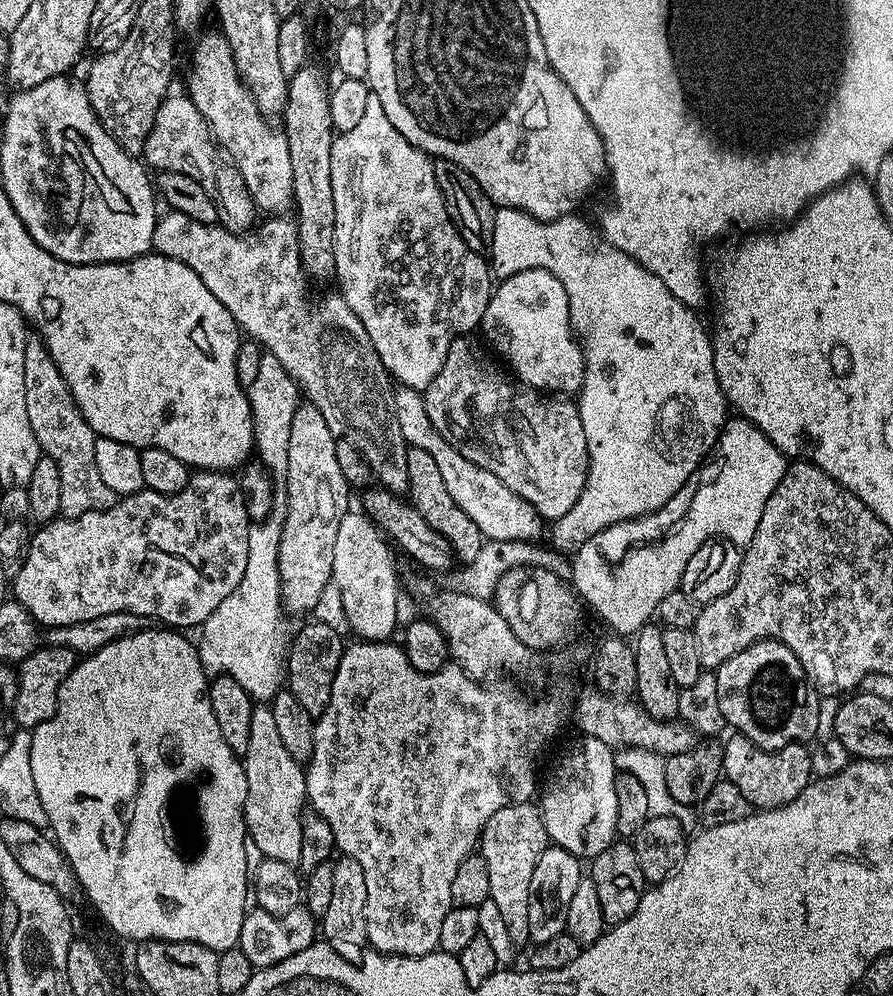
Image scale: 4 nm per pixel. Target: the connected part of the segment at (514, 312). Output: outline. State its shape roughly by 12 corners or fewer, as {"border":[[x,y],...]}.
{"border":[[510,280],[485,319],[525,382],[570,390],[566,342],[555,280]]}

